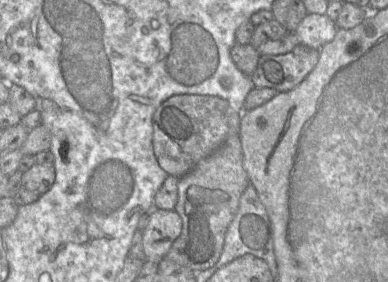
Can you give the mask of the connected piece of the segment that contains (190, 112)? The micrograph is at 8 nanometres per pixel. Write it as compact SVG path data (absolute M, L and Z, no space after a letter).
M184 94L169 97L159 105L152 117L152 145L157 163L168 175L181 178L216 152L230 136L240 135L241 115L227 100L217 96Z

